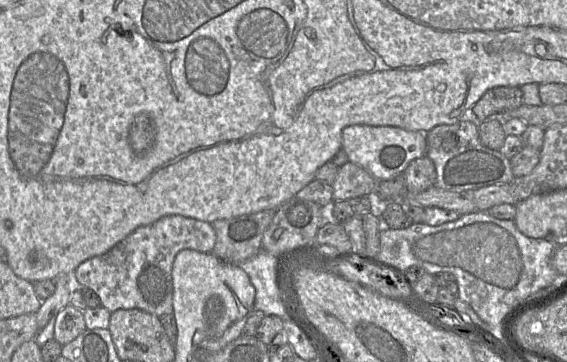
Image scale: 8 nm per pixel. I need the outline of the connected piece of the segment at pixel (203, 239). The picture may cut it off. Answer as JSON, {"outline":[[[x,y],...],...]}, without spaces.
{"outline":[[[182,215],[165,216],[150,225],[139,227],[107,253],[82,262],[69,276],[69,282],[72,286],[94,291],[100,299],[101,307],[110,313],[119,309],[139,309],[160,317],[173,313],[172,266],[175,256],[184,249],[212,253],[215,243],[216,233],[211,223]]]}

